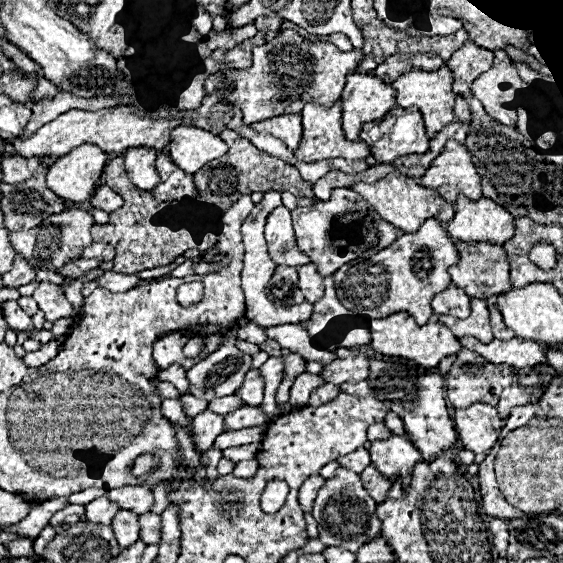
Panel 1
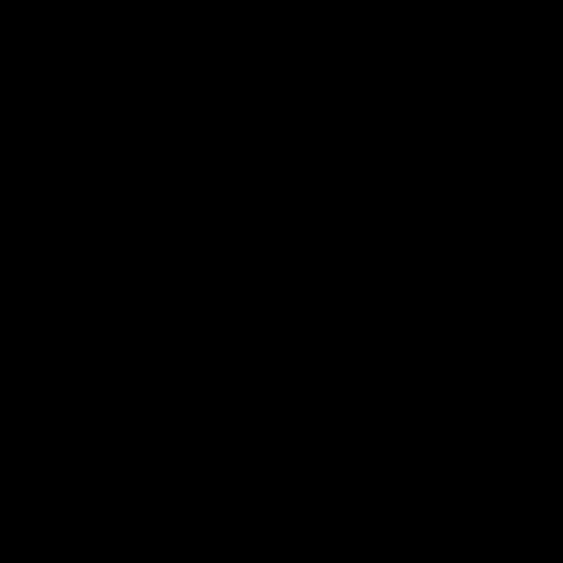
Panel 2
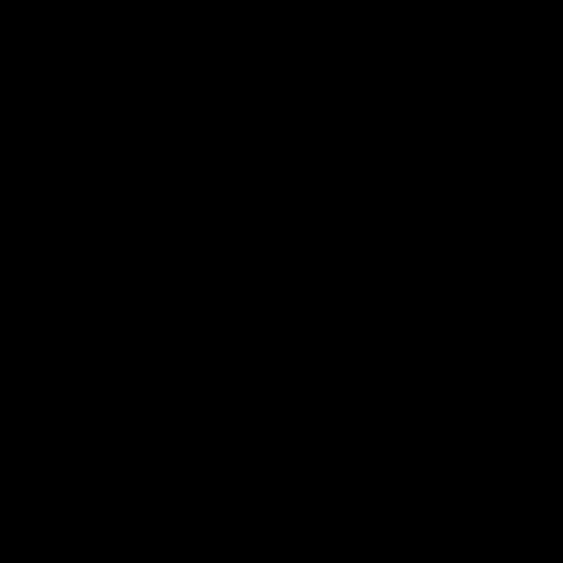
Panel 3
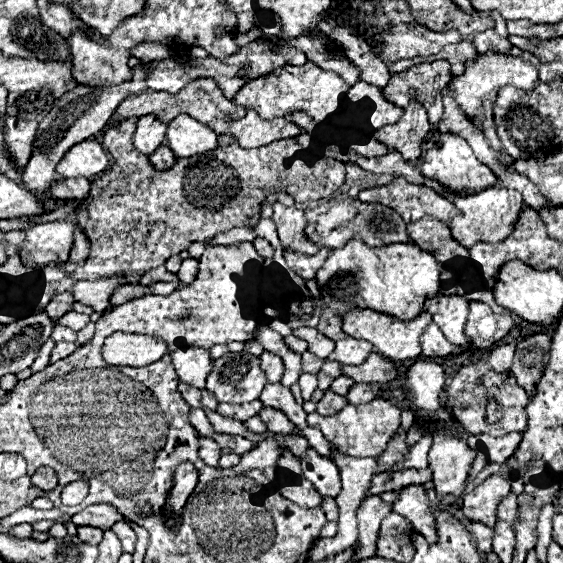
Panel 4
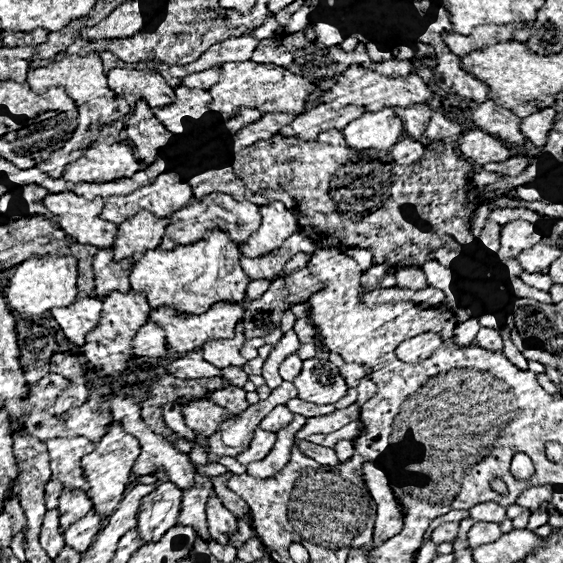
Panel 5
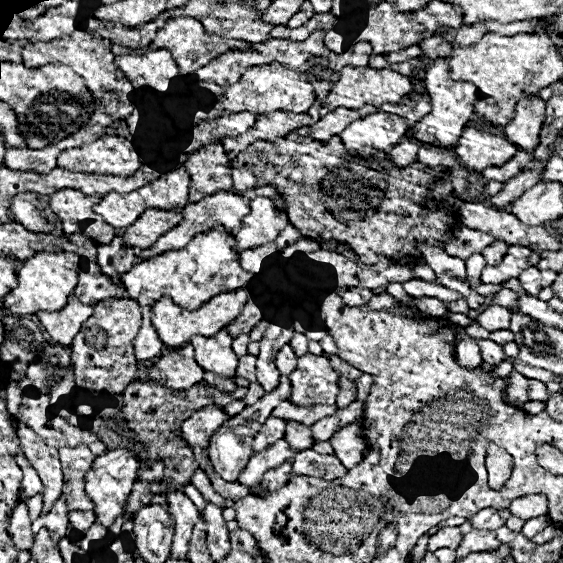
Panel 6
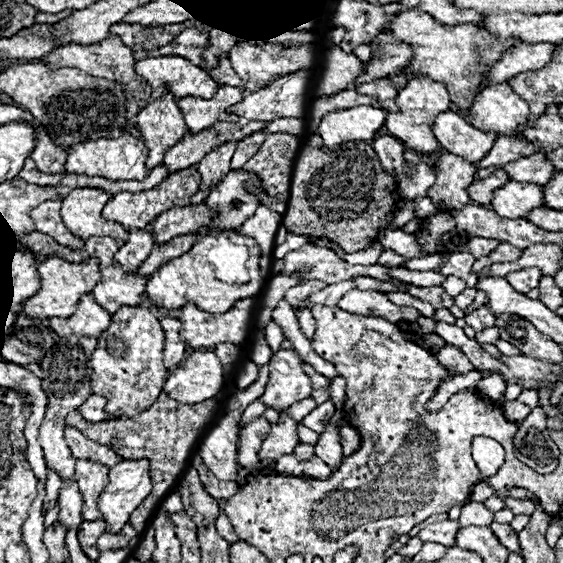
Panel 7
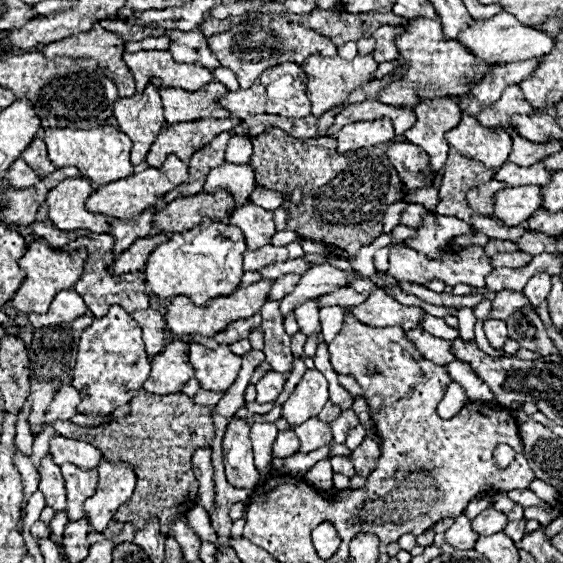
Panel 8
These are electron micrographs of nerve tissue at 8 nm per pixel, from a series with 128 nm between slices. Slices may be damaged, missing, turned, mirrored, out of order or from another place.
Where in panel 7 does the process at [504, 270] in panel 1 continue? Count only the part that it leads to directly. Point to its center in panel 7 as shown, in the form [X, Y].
[185, 220]

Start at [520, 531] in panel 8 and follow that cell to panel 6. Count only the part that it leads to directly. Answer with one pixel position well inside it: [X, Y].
[534, 556]

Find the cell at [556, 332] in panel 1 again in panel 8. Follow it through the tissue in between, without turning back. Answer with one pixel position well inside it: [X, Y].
[47, 273]

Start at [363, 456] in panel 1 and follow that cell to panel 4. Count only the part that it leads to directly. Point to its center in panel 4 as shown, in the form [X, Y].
[356, 473]

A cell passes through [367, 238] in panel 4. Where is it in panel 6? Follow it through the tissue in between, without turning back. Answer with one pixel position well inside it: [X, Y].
[225, 209]

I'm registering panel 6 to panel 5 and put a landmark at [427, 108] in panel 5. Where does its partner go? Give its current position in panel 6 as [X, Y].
[423, 112]

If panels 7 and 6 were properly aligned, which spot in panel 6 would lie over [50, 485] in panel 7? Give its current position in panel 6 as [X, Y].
[37, 480]

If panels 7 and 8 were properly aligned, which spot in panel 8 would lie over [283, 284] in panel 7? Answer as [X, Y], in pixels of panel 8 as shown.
[300, 290]

